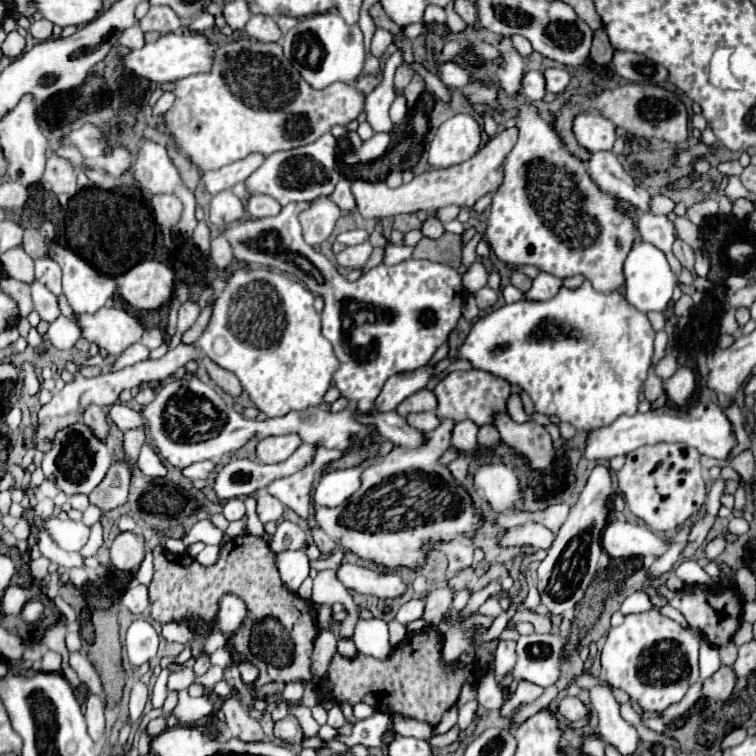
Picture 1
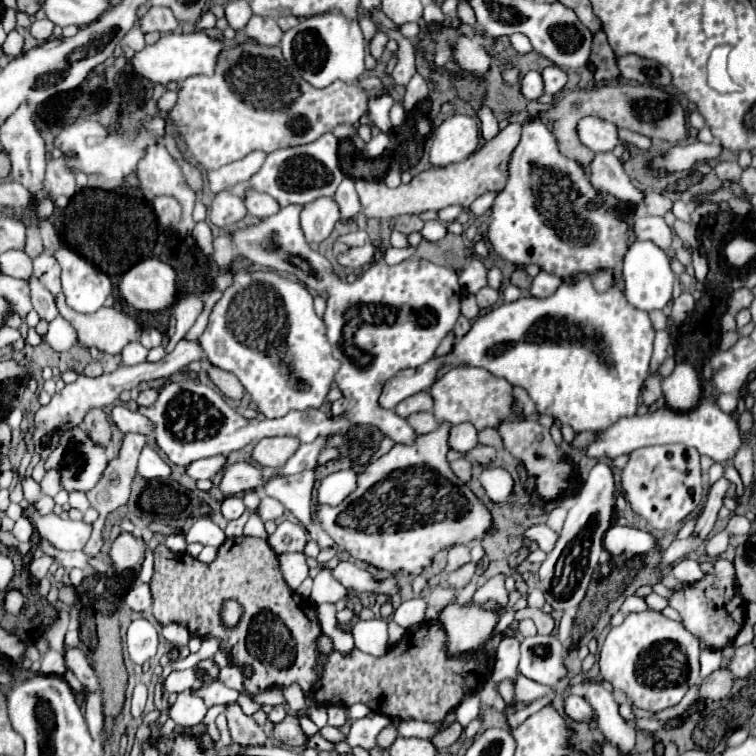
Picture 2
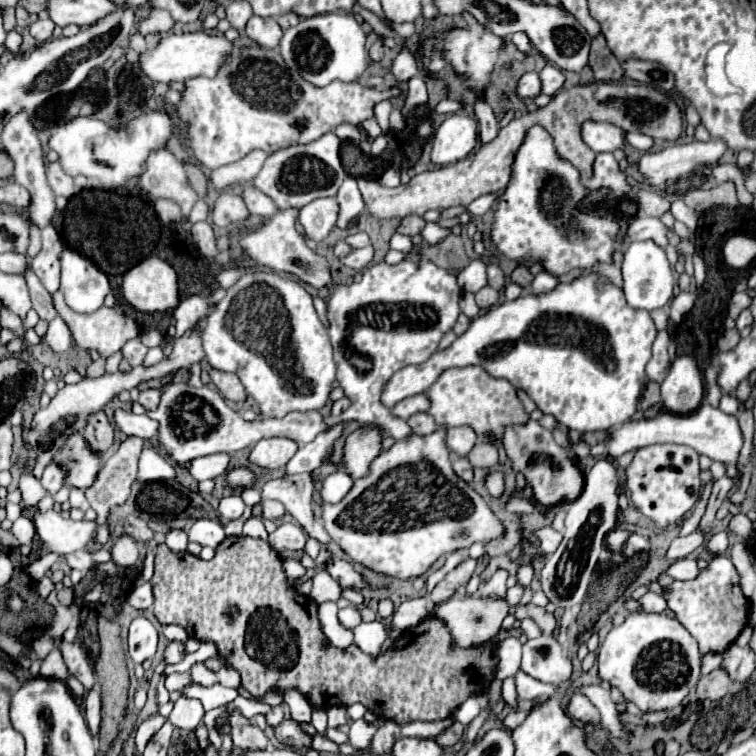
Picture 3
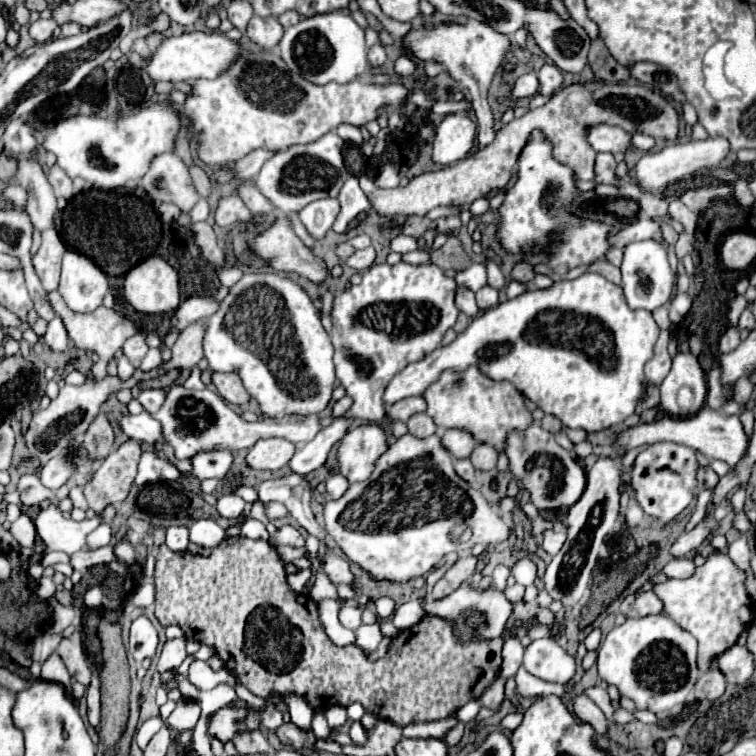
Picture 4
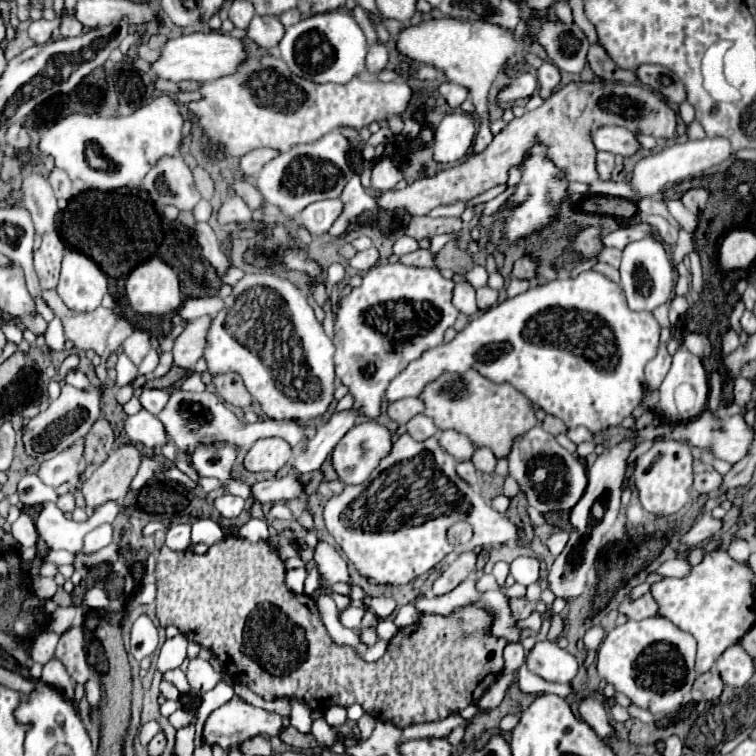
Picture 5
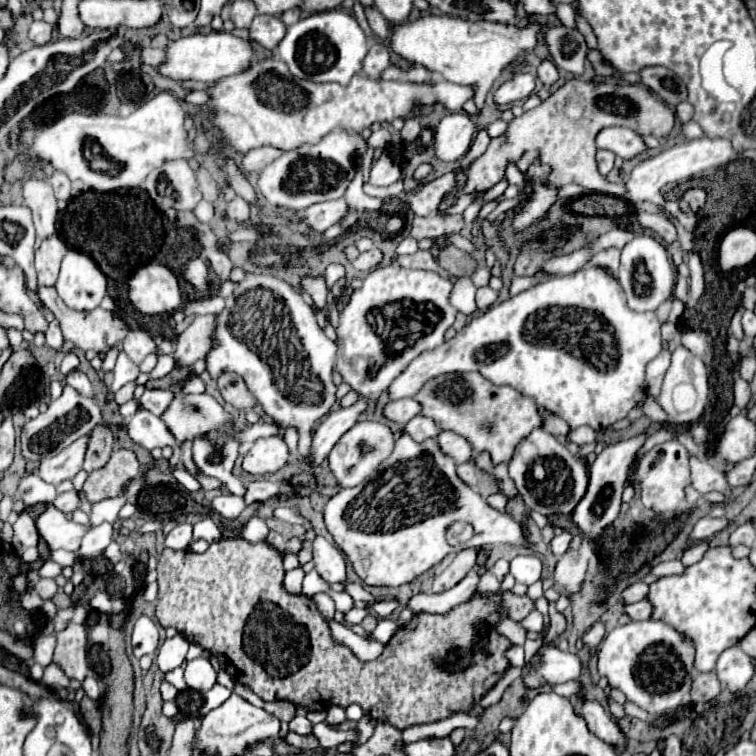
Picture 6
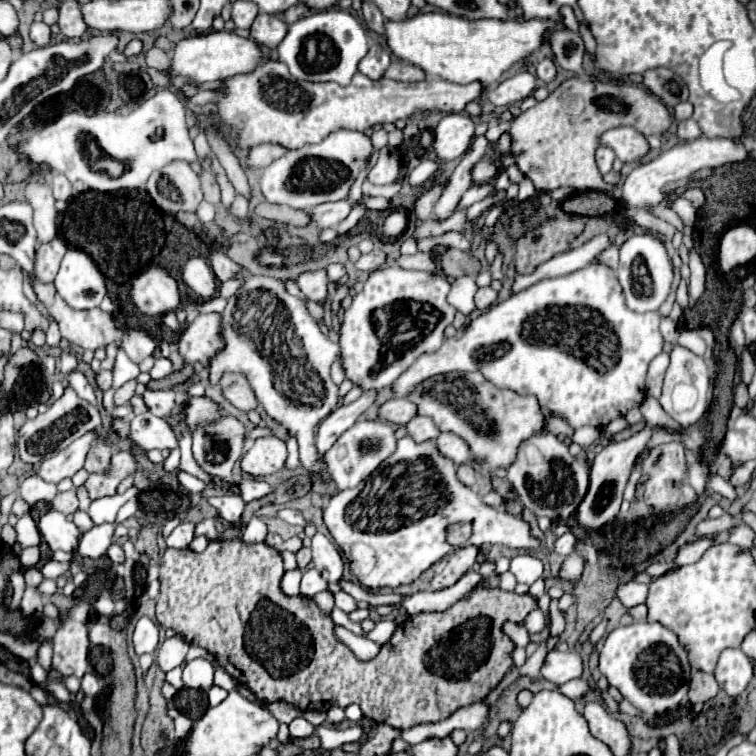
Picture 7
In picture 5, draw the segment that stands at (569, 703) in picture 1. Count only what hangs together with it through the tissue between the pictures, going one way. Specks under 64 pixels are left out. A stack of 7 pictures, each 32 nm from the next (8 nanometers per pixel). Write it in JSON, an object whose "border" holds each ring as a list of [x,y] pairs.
{"border":[[[584,696],[578,702],[578,712],[580,718],[592,726],[592,730],[600,736],[600,738],[612,738],[612,726],[608,720],[608,712],[592,698]]]}

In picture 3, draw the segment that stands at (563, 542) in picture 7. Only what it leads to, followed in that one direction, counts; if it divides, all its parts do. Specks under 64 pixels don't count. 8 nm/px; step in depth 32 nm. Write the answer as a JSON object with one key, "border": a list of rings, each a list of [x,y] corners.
{"border":[[[544,526],[544,528],[536,530],[534,536],[538,538],[538,548],[540,548],[544,554],[552,554],[552,552],[556,550],[556,546],[560,544],[560,540],[562,540],[562,534],[556,532],[556,530],[552,530],[550,526]]]}

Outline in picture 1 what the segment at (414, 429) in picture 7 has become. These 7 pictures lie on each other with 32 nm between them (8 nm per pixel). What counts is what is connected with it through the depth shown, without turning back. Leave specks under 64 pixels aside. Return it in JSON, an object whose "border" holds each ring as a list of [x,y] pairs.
{"border":[[[420,412],[420,414],[408,414],[406,416],[408,426],[422,430],[422,432],[432,432],[434,428],[438,428],[440,420],[438,416],[434,416],[434,412]]]}

